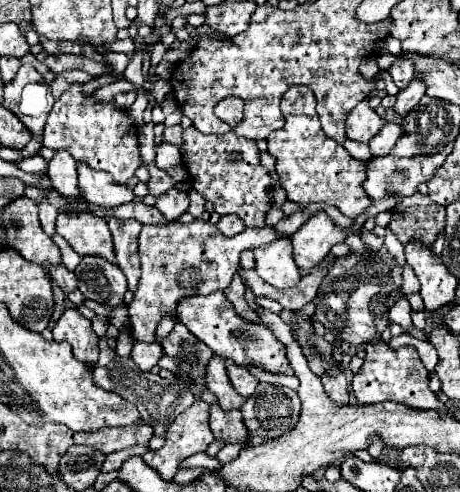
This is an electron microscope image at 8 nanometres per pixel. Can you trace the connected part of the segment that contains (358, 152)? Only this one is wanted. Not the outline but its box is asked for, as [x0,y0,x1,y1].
[343,139,373,163]

